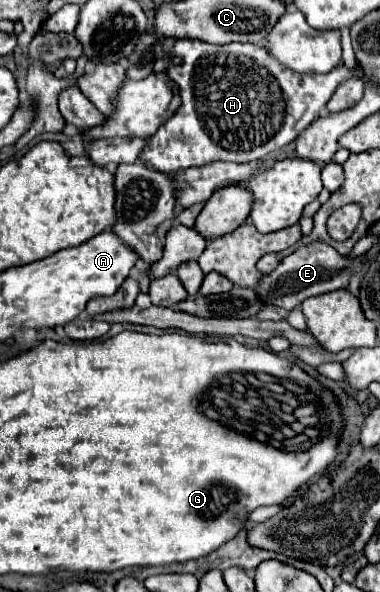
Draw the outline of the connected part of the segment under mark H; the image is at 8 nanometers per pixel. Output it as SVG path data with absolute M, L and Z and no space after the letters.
M183 38L175 42L169 58L173 62L165 74L179 88L181 106L147 140L139 158L163 174L177 174L215 160L245 164L265 158L317 120L341 80L353 76L347 66L337 66L329 74L299 74L277 62L263 46L241 42L215 46Z

